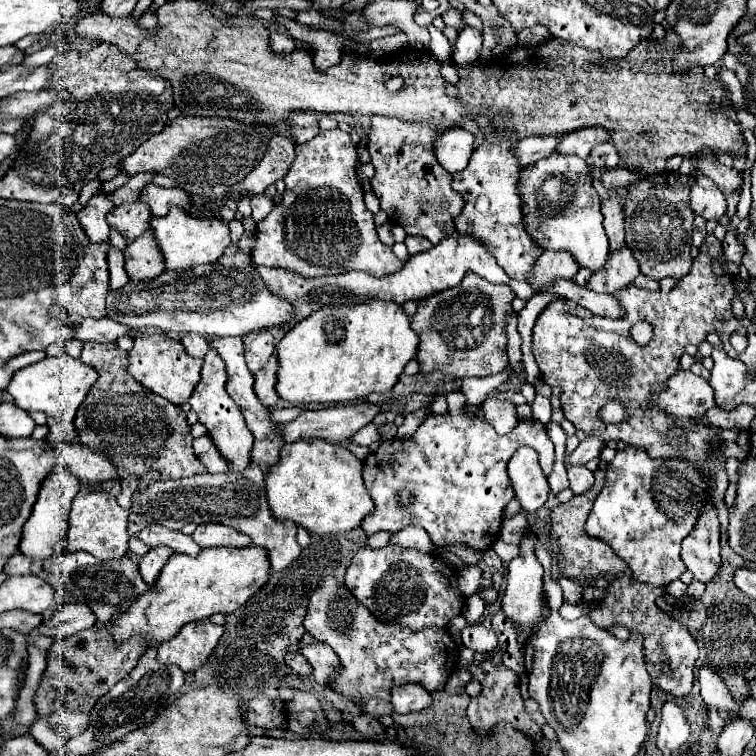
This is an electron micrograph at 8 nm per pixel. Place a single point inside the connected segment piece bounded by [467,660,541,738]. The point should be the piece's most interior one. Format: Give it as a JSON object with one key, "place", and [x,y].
{"place":[499,700]}

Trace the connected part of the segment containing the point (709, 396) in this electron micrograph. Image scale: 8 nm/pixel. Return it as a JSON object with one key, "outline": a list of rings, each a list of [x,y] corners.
{"outline":[[[679,370],[673,374],[663,390],[649,394],[649,404],[671,414],[675,418],[703,418],[705,412],[715,404],[715,390],[701,376],[689,370]]]}

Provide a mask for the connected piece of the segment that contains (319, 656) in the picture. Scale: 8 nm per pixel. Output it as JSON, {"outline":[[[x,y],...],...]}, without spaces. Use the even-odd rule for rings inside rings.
{"outline":[[[299,640],[299,654],[303,654],[313,666],[313,678],[319,684],[327,684],[329,674],[333,674],[333,670],[337,670],[339,666],[337,654],[319,640],[315,640],[313,644],[303,644],[303,640]]]}

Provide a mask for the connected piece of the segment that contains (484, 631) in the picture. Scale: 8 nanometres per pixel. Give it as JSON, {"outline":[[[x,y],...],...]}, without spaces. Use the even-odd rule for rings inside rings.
{"outline":[[[483,624],[467,626],[465,630],[461,630],[461,640],[467,648],[471,648],[475,652],[493,652],[497,646],[495,632]]]}

